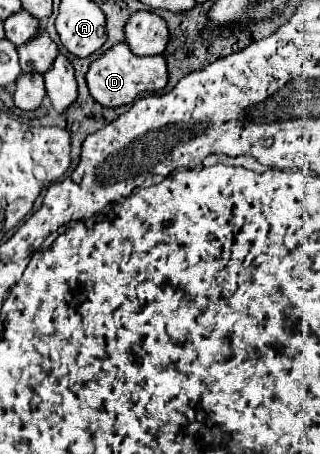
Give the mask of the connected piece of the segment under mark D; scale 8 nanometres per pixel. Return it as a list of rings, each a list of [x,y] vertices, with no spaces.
[[[117,43],[111,49],[107,49],[97,61],[89,65],[89,71],[85,75],[89,91],[93,99],[105,107],[119,107],[133,103],[143,93],[161,91],[167,85],[167,61],[163,55],[149,55],[139,57],[131,53],[127,43]]]

